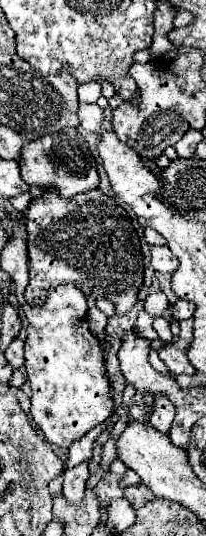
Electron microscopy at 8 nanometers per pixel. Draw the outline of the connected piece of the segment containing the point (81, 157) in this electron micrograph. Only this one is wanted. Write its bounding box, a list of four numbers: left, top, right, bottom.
[19,127,99,199]

